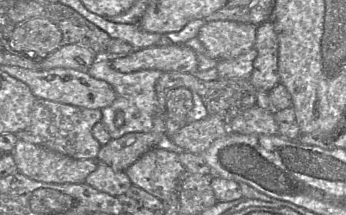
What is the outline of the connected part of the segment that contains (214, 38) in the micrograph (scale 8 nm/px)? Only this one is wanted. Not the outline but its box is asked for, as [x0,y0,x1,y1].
[196,21,257,59]

